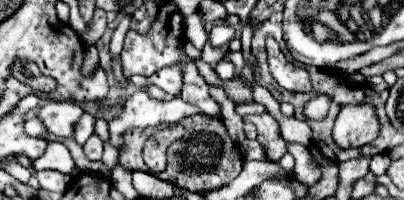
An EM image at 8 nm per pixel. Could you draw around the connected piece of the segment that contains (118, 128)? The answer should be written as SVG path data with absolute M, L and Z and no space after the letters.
M146 90L134 92L120 114L118 120L112 120L112 132L110 142L118 148L122 144L122 134L128 128L148 128L158 124L174 124L182 118L203 114L197 106L188 104L182 98L174 98L170 102L158 102L148 96Z

